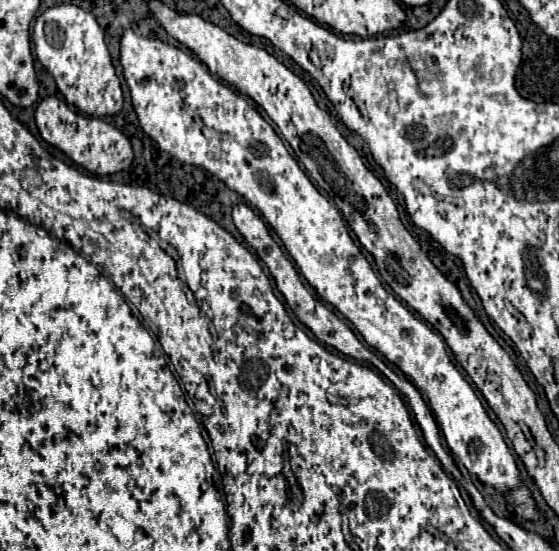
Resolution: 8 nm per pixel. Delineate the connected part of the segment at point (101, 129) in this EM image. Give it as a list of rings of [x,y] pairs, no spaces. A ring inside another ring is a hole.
[[[46,97],[38,103],[36,123],[38,123],[40,135],[42,135],[44,141],[48,141],[54,147],[58,147],[60,151],[64,151],[74,163],[82,165],[90,173],[112,175],[112,173],[128,169],[134,161],[134,151],[132,151],[130,139],[122,131],[118,131],[116,127],[112,127],[110,123],[106,123],[102,119],[88,117],[84,113],[72,111],[58,97]]]

